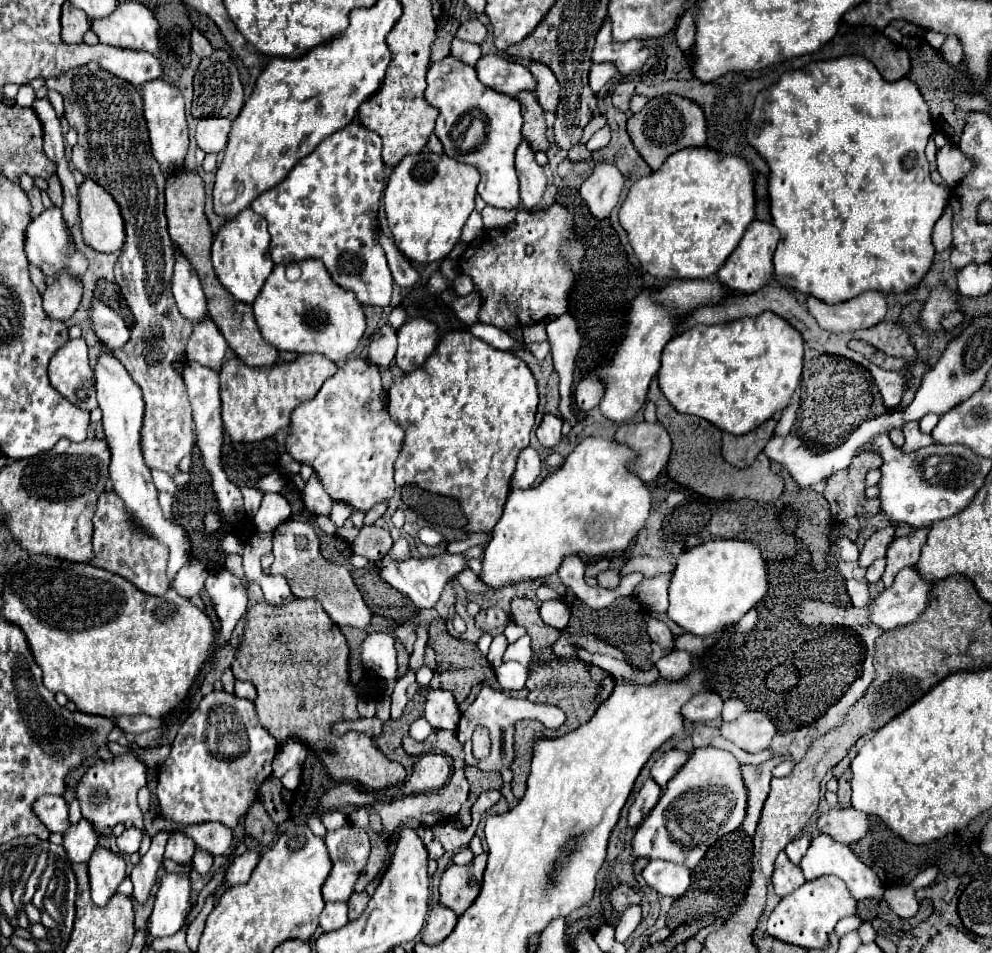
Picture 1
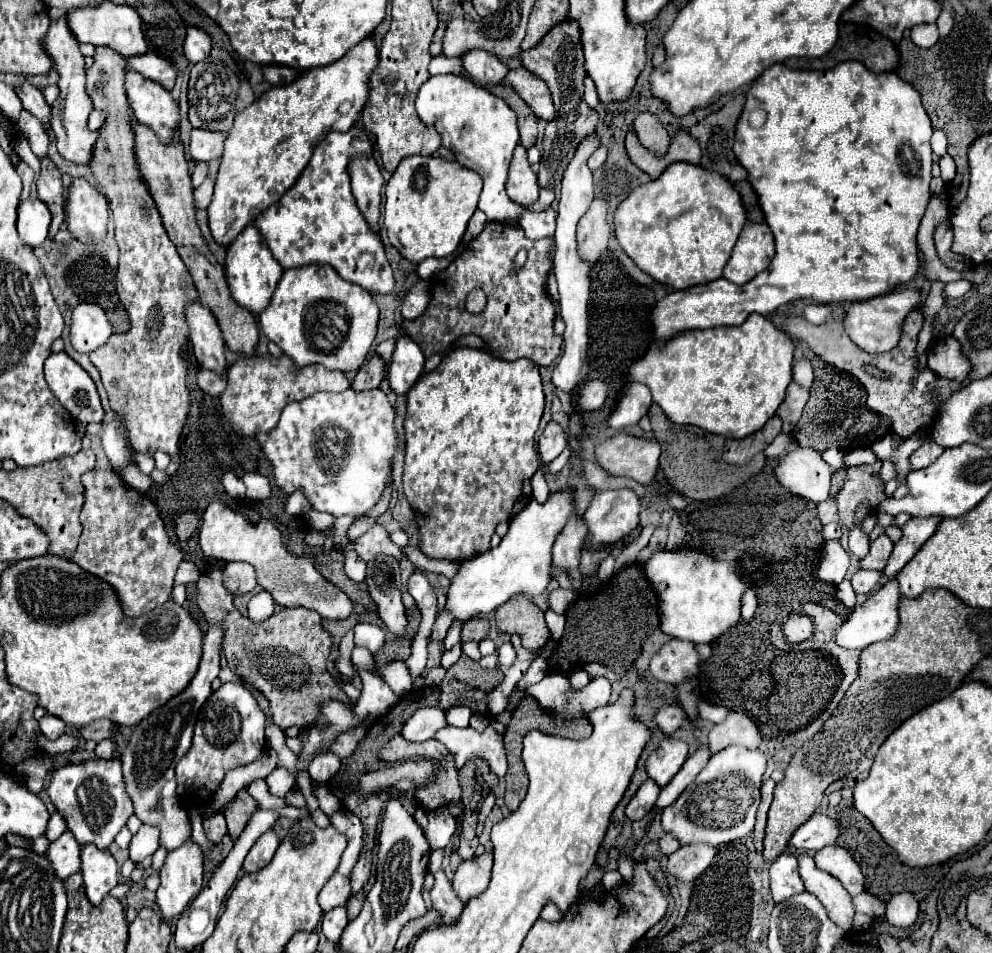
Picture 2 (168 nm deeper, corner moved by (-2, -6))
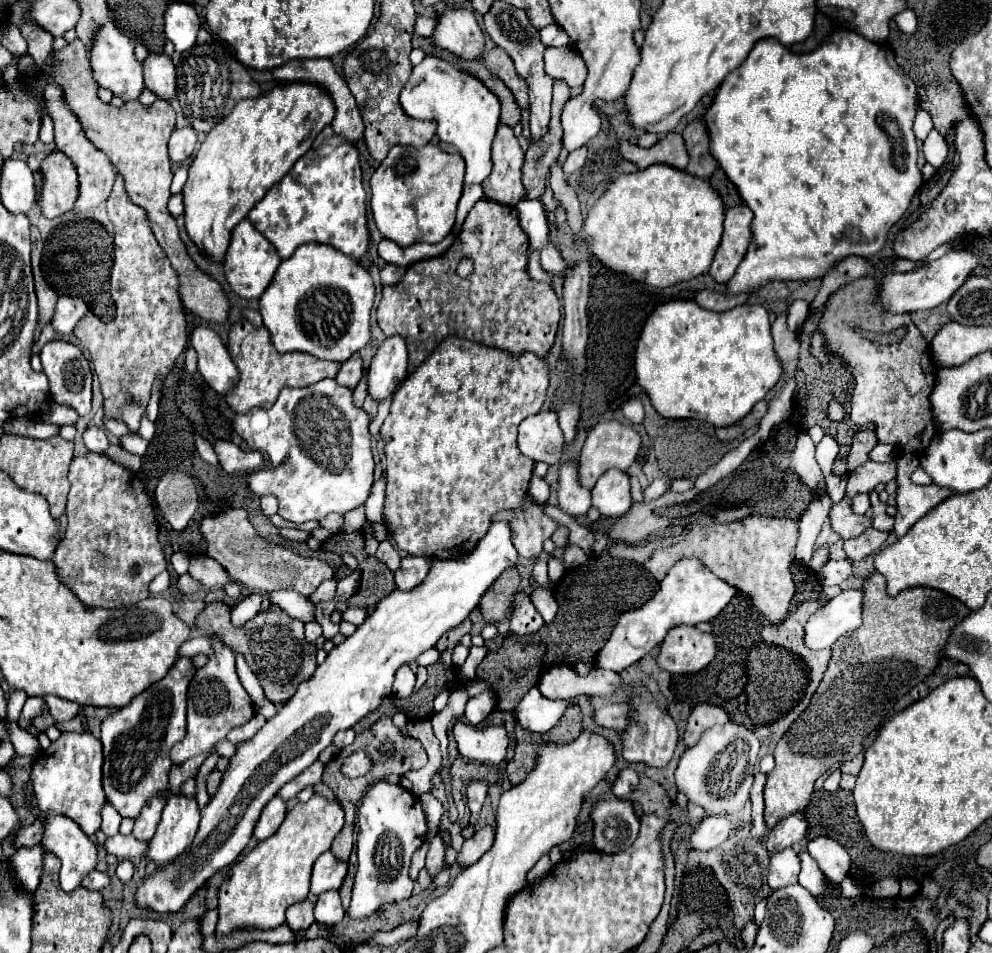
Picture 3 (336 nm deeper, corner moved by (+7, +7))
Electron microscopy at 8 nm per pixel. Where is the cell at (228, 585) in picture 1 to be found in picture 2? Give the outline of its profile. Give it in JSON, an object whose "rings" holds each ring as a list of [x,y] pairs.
{"rings":[[[211,627],[203,641],[203,655],[199,661],[199,669],[195,677],[191,679],[189,687],[169,699],[169,703],[157,707],[157,711],[149,713],[137,729],[133,731],[127,747],[121,751],[119,759],[123,765],[125,775],[125,791],[129,791],[129,797],[133,799],[135,815],[147,823],[161,829],[161,845],[171,851],[183,845],[191,837],[191,823],[187,817],[187,811],[183,807],[181,797],[177,795],[177,783],[175,783],[175,767],[179,759],[189,751],[193,727],[197,721],[197,713],[201,705],[211,695],[211,681],[219,673],[219,651],[221,651],[223,631],[221,627]]]}

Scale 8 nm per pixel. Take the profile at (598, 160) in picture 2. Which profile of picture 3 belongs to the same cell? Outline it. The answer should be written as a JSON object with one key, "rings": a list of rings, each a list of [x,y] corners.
{"rings":[[[586,146],[572,150],[572,154],[568,154],[568,160],[564,162],[564,172],[566,172],[566,174],[576,172],[576,170],[586,162],[586,156],[588,156],[588,148],[586,148]]]}

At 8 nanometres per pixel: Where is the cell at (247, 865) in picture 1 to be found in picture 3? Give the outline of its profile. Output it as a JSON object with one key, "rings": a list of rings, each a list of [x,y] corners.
{"rings":[[[272,798],[272,802],[268,802],[268,806],[264,806],[264,810],[262,810],[262,814],[260,814],[260,818],[258,818],[256,826],[254,826],[252,838],[256,842],[262,842],[262,840],[270,838],[280,828],[280,824],[284,820],[284,814],[286,814],[284,800]]]}

